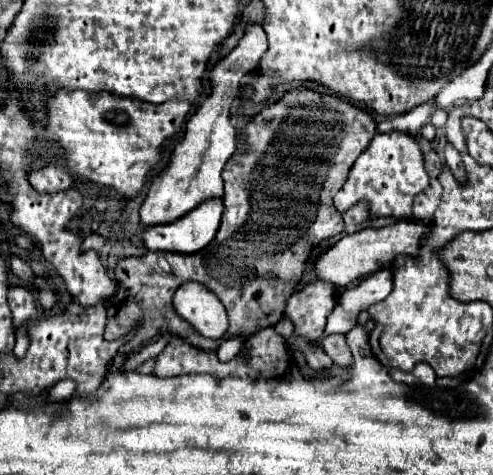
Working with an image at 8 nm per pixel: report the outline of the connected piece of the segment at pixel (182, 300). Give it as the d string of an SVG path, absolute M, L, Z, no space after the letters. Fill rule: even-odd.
M196 281L183 283L172 304L177 314L206 338L222 338L228 328L228 316L218 296Z

